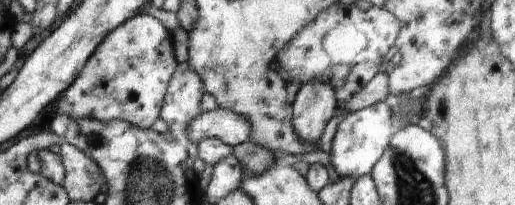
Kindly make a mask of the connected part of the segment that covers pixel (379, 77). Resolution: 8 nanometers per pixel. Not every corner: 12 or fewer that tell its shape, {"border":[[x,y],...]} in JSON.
{"border":[[378,73],[337,114],[388,102],[389,74]]}

